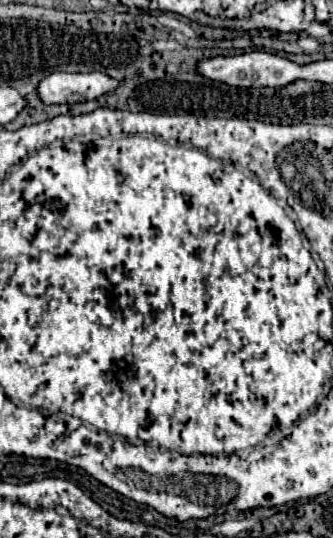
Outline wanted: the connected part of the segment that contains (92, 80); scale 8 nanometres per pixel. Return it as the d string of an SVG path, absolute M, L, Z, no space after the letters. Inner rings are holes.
M51 73L37 85L37 93L45 105L55 105L97 99L115 87L117 81L105 73Z

